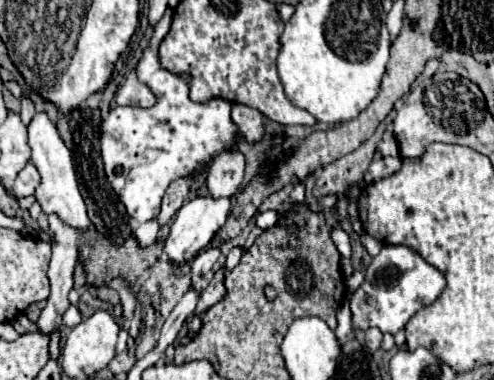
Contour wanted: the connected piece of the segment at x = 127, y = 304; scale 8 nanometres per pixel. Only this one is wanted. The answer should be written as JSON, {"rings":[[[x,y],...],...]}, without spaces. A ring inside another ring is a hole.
{"rings":[[[114,277],[110,281],[110,285],[120,293],[120,301],[124,305],[124,319],[122,321],[130,321],[134,311],[136,311],[136,305],[138,305],[138,299],[136,299],[136,291],[132,285],[128,285],[122,277]]]}

